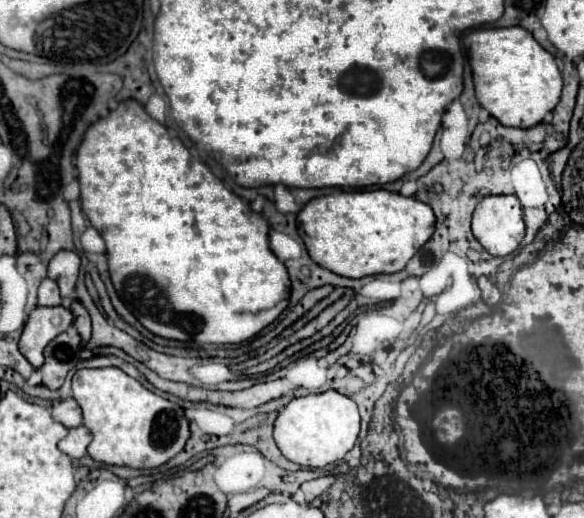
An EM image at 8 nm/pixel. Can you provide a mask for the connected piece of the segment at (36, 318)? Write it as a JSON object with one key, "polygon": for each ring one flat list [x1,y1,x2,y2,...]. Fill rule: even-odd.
{"polygon":[[37,306,21,332,19,350,33,368,43,364,45,346,73,324,73,314,63,306]]}

